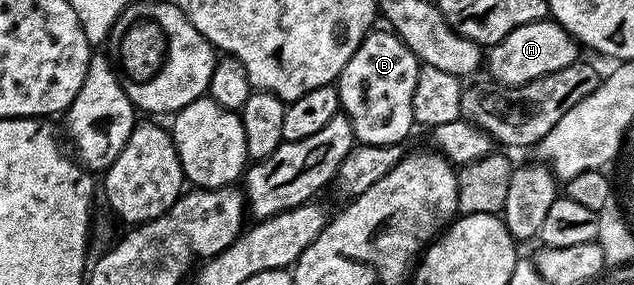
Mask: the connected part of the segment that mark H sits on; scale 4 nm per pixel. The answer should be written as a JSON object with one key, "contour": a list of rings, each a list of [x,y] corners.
{"contour":[[[550,19],[525,23],[509,31],[505,39],[490,46],[485,53],[486,64],[491,64],[491,73],[495,76],[492,78],[500,85],[524,85],[553,71],[561,71],[561,67],[569,67],[580,57],[579,42],[565,31],[565,27]]]}

